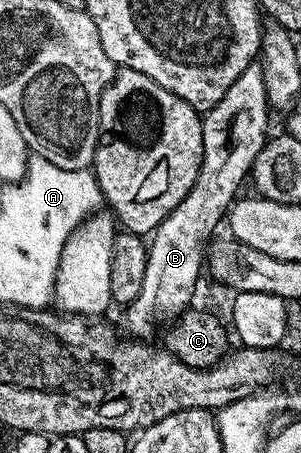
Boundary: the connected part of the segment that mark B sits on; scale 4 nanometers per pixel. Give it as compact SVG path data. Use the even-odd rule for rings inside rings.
M254 64L247 66L243 72L239 72L239 80L235 80L235 84L231 84L227 88L227 92L223 92L223 100L219 100L219 104L215 104L209 110L204 111L201 127L203 128L203 160L199 164L199 176L195 176L195 184L191 184L191 192L187 192L187 196L180 202L177 207L168 214L163 220L163 224L159 224L156 230L153 231L151 237L147 242L147 249L149 255L147 256L147 273L143 275L143 288L139 288L139 296L134 302L128 303L124 307L125 310L125 330L126 335L132 336L137 340L149 340L153 333L156 332L157 326L164 327L170 320L179 317L184 310L190 309L191 303L189 302L193 298L193 293L197 290L197 281L200 280L201 274L203 278L203 263L207 258L207 247L211 239L218 233L217 225L226 221L229 209L233 207L234 202L237 201L239 195L242 193L241 181L250 177L255 160L259 156L261 149L265 147L267 139L270 137L271 131L269 131L269 114L271 115L271 107L267 100L267 88L265 87L265 81L263 80L263 70L260 65Z

